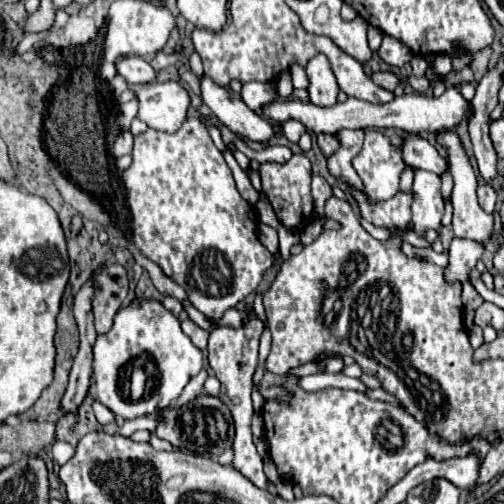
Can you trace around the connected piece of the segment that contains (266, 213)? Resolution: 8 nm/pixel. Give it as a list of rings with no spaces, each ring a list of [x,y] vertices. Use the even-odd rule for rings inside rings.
[[[259,197],[257,205],[255,205],[255,211],[257,211],[257,217],[259,217],[261,223],[267,223],[271,227],[277,227],[279,225],[279,221],[275,217],[275,211],[271,209],[271,205],[269,205],[269,201],[265,197]]]

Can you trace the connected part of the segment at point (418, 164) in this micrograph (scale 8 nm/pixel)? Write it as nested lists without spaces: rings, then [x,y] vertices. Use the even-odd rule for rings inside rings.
[[[409,135],[403,143],[403,159],[407,165],[415,169],[433,171],[437,175],[443,175],[447,171],[447,159],[443,159],[437,149],[419,135]]]

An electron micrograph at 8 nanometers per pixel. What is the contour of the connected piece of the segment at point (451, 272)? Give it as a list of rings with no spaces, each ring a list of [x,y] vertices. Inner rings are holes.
[[[453,239],[449,247],[449,267],[445,269],[447,281],[465,281],[469,271],[475,269],[475,263],[481,259],[485,245],[475,243],[473,239]]]

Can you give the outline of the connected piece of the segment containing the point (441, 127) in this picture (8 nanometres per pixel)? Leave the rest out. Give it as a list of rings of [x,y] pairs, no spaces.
[[[447,87],[447,91],[441,97],[401,95],[401,97],[395,97],[395,101],[385,105],[373,105],[355,97],[349,97],[345,103],[337,103],[333,107],[319,107],[299,99],[275,99],[267,103],[267,107],[261,107],[257,113],[269,121],[279,121],[279,123],[295,119],[305,125],[307,133],[313,133],[313,135],[319,135],[319,133],[335,135],[341,129],[369,129],[369,127],[401,129],[407,133],[421,133],[421,131],[441,133],[441,131],[455,129],[463,119],[467,119],[471,115],[471,105],[469,101],[463,99],[463,95],[455,87]]]

